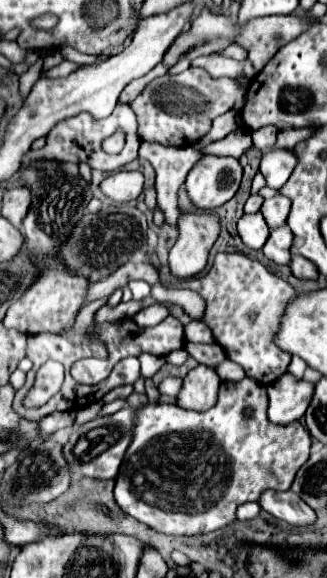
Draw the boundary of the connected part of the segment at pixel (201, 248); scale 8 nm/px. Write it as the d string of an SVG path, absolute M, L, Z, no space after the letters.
M183 214L179 220L179 238L169 252L169 270L175 278L197 276L219 234L219 222L207 214Z

